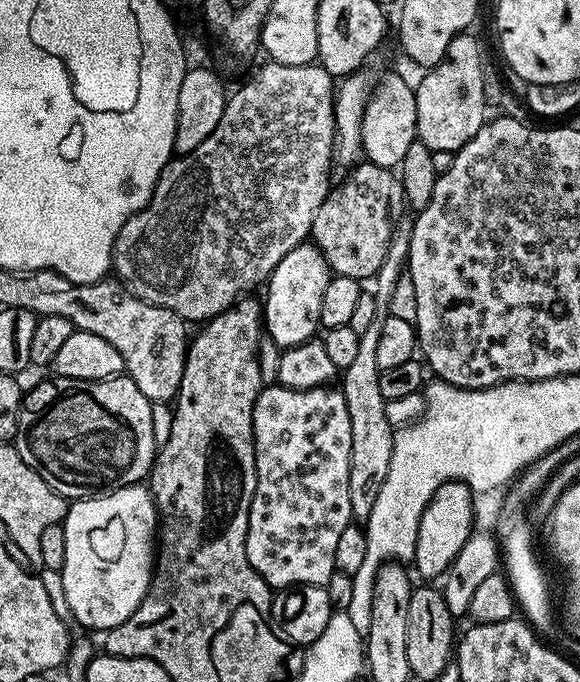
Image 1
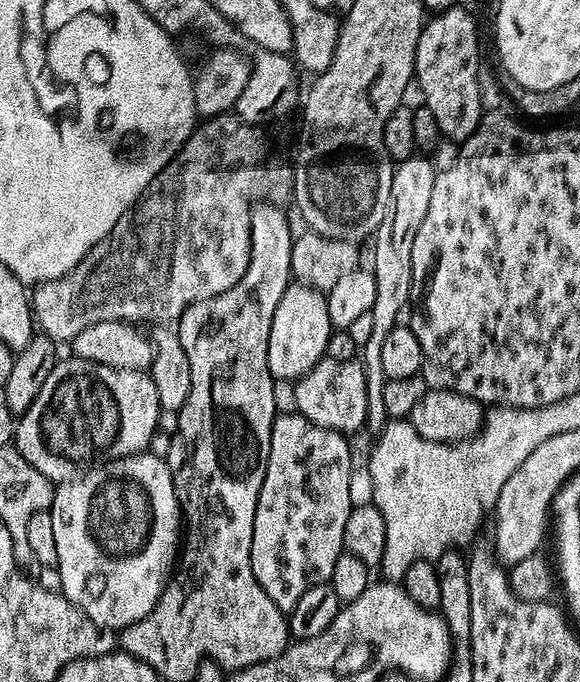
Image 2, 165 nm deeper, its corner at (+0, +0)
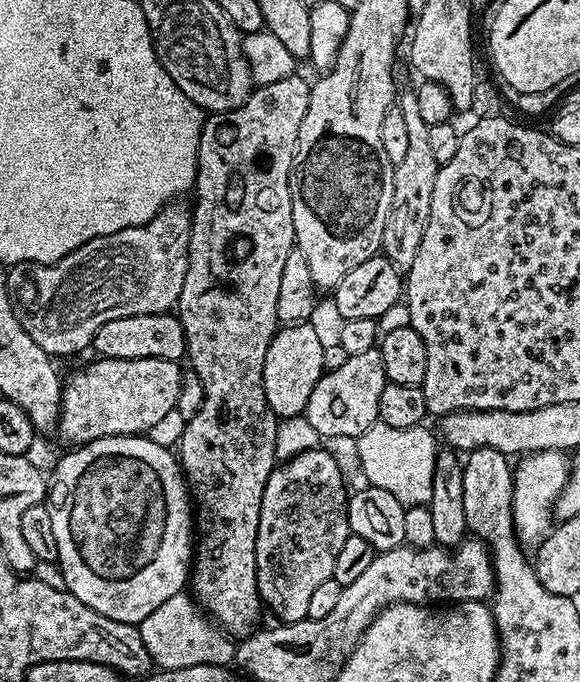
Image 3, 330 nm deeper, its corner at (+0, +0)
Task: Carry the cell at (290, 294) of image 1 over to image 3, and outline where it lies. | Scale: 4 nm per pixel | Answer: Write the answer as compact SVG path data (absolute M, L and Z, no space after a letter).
M311 323L289 324L281 327L272 337L270 346L266 350L264 363L264 389L266 402L270 410L278 418L285 416L299 416L308 405L310 393L324 375L324 345L318 333L312 329Z

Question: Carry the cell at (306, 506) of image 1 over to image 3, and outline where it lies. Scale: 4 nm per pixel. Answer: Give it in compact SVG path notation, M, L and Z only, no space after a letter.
M319 446L307 449L294 457L290 457L288 460L277 463L276 467L272 469L270 478L266 482L266 490L262 494L258 538L256 539L256 585L260 591L263 607L267 611L269 608L277 616L275 619L281 624L293 624L294 622L302 622L308 619L310 597L315 594L318 586L322 586L322 582L332 579L334 562L338 562L338 553L342 551L342 546L345 544L348 535L350 535L348 530L348 497L350 495L350 488L344 485L344 472L340 469L339 462L324 448L324 446Z

